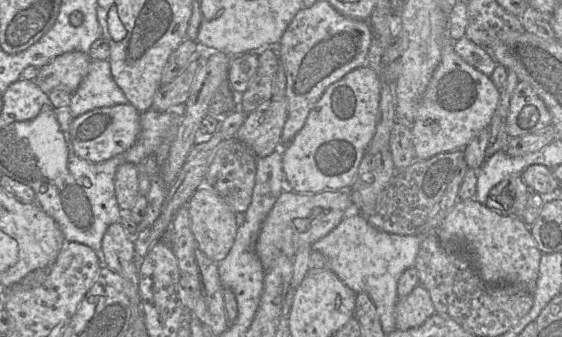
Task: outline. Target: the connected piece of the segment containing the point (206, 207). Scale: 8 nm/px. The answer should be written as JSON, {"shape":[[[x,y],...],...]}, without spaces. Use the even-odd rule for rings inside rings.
{"shape":[[[201,186],[195,191],[187,203],[192,233],[202,252],[213,262],[220,263],[229,254],[238,232],[236,213],[223,198],[209,186]]]}

